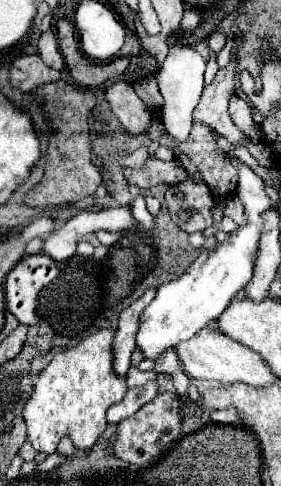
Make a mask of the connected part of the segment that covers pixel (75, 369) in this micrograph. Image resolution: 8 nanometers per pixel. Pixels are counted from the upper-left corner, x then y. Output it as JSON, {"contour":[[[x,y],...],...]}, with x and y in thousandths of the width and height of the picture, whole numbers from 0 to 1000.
{"contour":[[[356,677],[349,685],[292,698],[263,718],[206,726],[142,767],[121,792],[121,809],[107,813],[78,846],[78,858],[100,879],[100,907],[135,932],[164,932],[164,936],[192,932],[221,899],[249,899],[270,924],[320,924],[349,907],[349,899],[370,891],[384,837],[434,825],[434,817],[448,813],[448,784],[413,776],[399,763],[399,735],[406,735],[399,698],[406,698],[399,677]]]}

